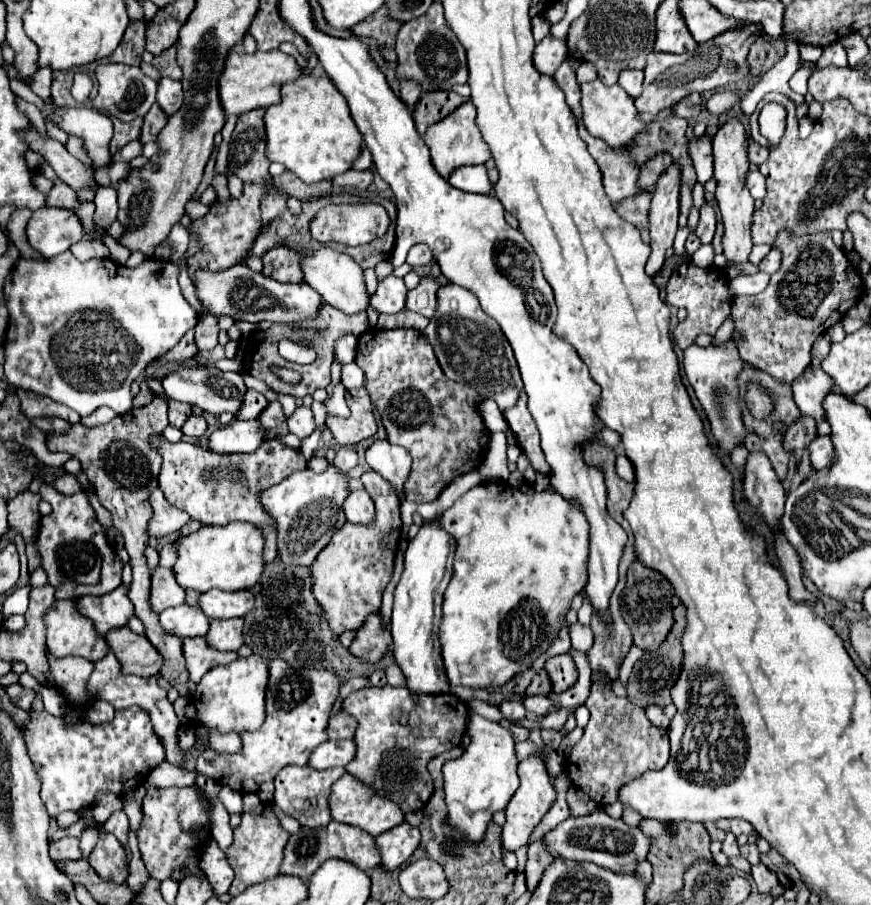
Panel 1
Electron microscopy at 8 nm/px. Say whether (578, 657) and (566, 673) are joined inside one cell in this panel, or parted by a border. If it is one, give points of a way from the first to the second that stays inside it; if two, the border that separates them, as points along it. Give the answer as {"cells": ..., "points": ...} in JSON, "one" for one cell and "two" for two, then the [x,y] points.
{"cells":"two","points":[[552,691],[560,694],[572,688],[578,680],[578,668],[575,666],[572,656],[568,653]]}

